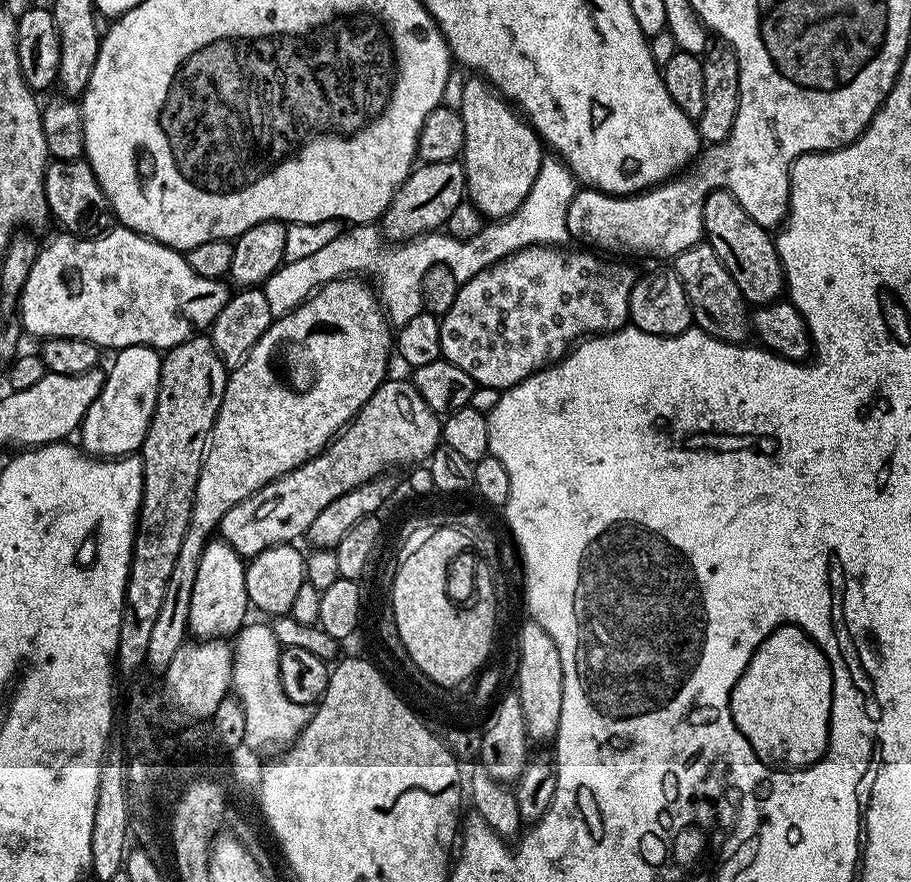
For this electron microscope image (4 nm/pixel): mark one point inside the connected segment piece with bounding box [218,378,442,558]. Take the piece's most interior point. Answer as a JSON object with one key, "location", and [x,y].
{"location":[396,427]}

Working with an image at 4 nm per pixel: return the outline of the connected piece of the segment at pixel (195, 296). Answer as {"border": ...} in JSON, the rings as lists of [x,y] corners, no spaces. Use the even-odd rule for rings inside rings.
{"border":[[[113,226],[103,236],[59,235],[37,251],[26,286],[20,291],[18,319],[27,335],[29,332],[39,338],[82,338],[101,350],[119,350],[139,344],[167,350],[211,329],[218,314],[222,314],[222,306],[226,306],[230,288],[223,279],[211,280],[202,278],[202,274],[194,274],[185,253],[150,240],[141,232]]]}

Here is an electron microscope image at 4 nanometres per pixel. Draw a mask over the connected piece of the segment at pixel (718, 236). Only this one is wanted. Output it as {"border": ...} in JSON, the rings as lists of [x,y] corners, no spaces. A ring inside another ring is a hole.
{"border":[[[723,190],[710,192],[704,199],[702,218],[703,239],[714,250],[714,254],[718,254],[722,266],[730,270],[730,278],[738,282],[738,290],[749,305],[770,304],[785,295],[784,268],[769,229],[758,226],[758,222],[754,222],[754,218],[750,218],[750,214],[738,206],[732,195]]]}

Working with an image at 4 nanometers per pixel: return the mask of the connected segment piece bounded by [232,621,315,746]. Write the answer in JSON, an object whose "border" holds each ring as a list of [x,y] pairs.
{"border":[[[251,621],[241,628],[234,638],[232,646],[232,690],[235,697],[243,706],[243,713],[246,717],[246,728],[256,728],[256,732],[260,732],[260,724],[264,724],[265,742],[272,746],[275,746],[275,744],[286,746],[290,744],[288,736],[295,741],[303,733],[304,728],[313,718],[315,707],[311,704],[291,702],[290,698],[287,697],[284,688],[282,688],[279,672],[279,658],[282,648],[273,634],[271,625],[253,622]]]}

